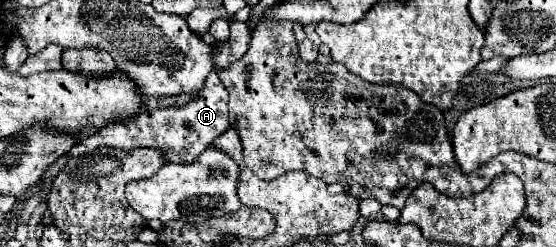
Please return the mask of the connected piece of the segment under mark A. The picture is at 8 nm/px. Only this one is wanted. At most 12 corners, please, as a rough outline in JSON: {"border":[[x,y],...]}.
{"border":[[217,70],[181,108],[145,110],[77,142],[43,174],[43,198],[69,156],[99,146],[157,148],[195,162],[229,128]]}

